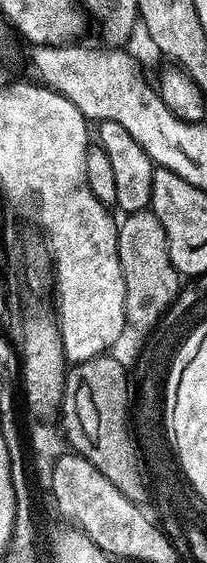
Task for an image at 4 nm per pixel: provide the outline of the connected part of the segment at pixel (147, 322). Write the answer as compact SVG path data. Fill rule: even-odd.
M153 211L144 213L132 213L121 218L118 225L118 258L120 259L120 271L124 281L124 311L126 312L126 323L131 330L138 333L149 334L151 330L166 315L166 310L177 298L180 292L180 274L178 268L172 263L168 251L168 239L164 227L160 227L160 219L156 219Z

